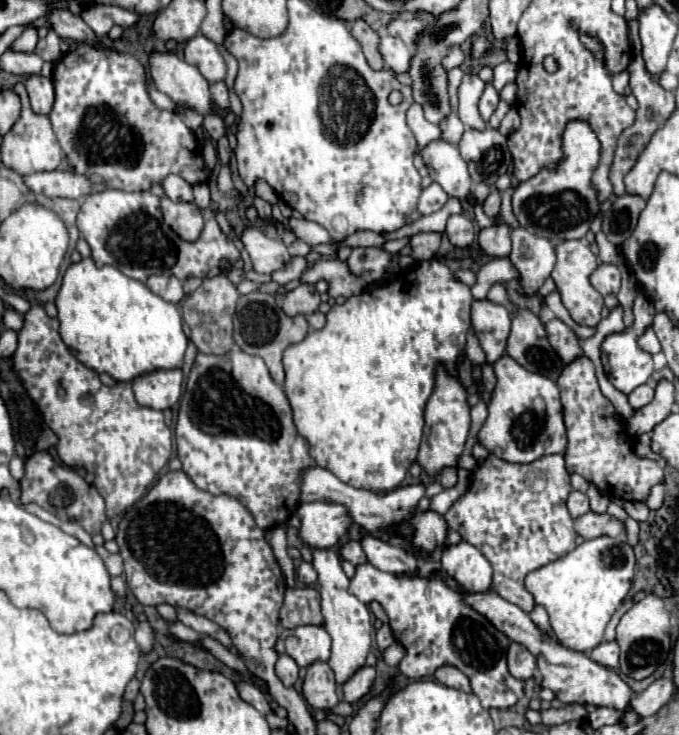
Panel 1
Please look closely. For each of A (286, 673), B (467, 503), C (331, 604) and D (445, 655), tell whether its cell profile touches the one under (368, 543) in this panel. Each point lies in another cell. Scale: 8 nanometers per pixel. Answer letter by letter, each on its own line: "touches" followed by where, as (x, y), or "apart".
A: apart
B: apart
C: apart
D: touches (392, 572)

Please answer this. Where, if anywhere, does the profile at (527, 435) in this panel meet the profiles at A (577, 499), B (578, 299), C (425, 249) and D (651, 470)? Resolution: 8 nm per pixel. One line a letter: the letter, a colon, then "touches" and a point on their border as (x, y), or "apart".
A: apart
B: apart
C: apart
D: touches (562, 417)

